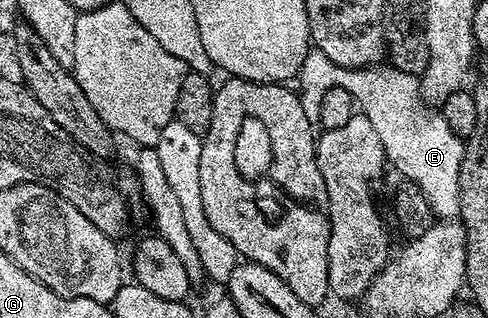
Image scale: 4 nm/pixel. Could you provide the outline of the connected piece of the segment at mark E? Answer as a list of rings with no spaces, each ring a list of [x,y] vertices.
[[[311,49],[296,76],[296,83],[298,82],[299,86],[297,86],[298,95],[307,121],[312,125],[317,125],[320,108],[326,93],[334,87],[345,88],[351,93],[362,114],[373,123],[378,138],[382,139],[385,159],[389,165],[391,167],[393,165],[402,174],[403,179],[414,181],[423,190],[427,205],[430,206],[437,219],[455,219],[460,210],[460,174],[465,141],[450,130],[450,126],[447,125],[441,113],[432,110],[432,113],[427,116],[420,109],[420,104],[423,105],[424,99],[420,90],[420,79],[415,73],[400,71],[391,66],[385,68],[386,70],[382,70],[383,67],[373,66],[371,68],[348,69],[332,62],[322,51]]]

